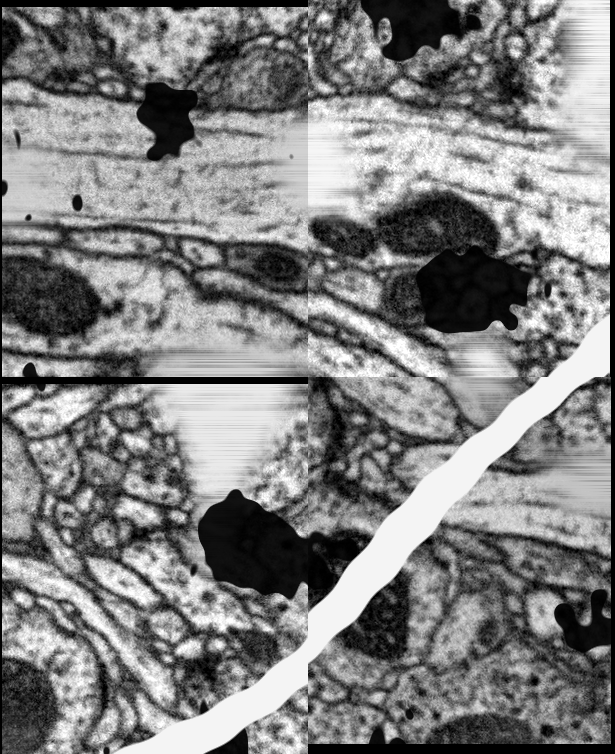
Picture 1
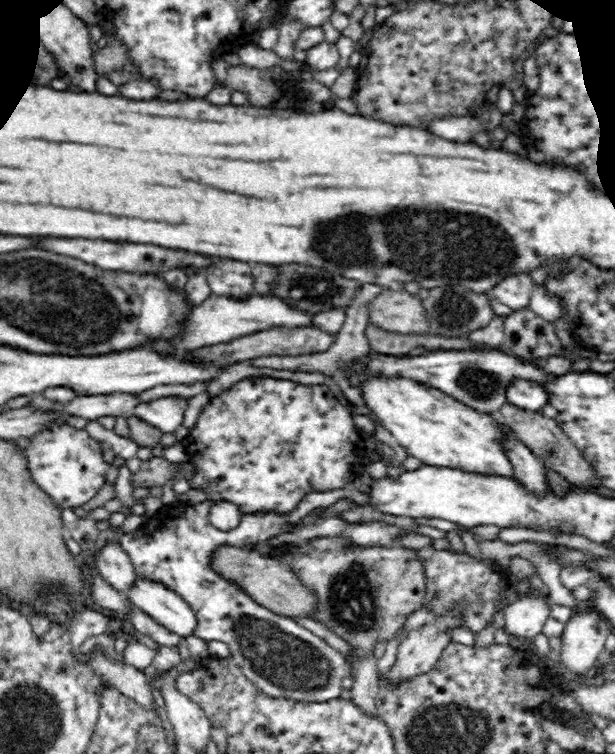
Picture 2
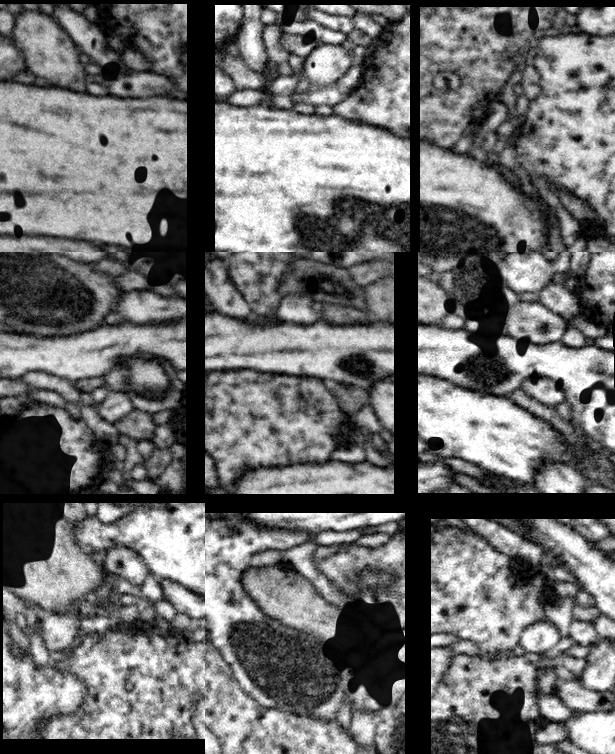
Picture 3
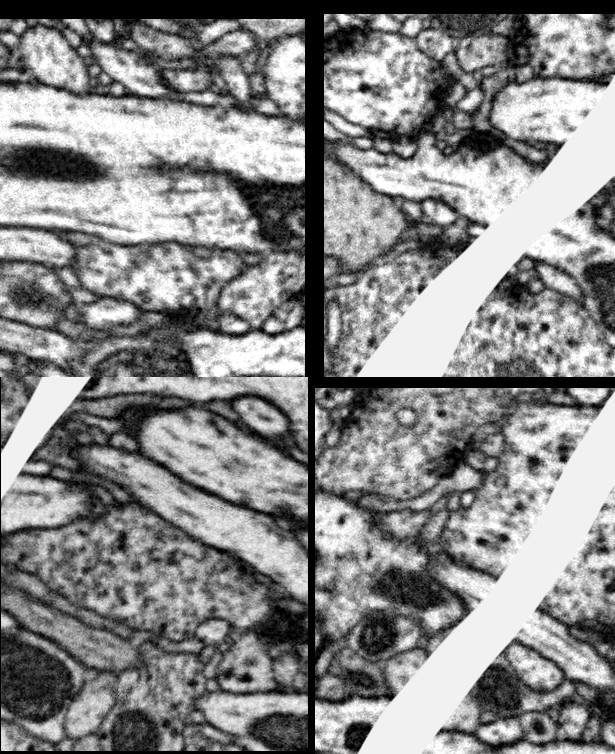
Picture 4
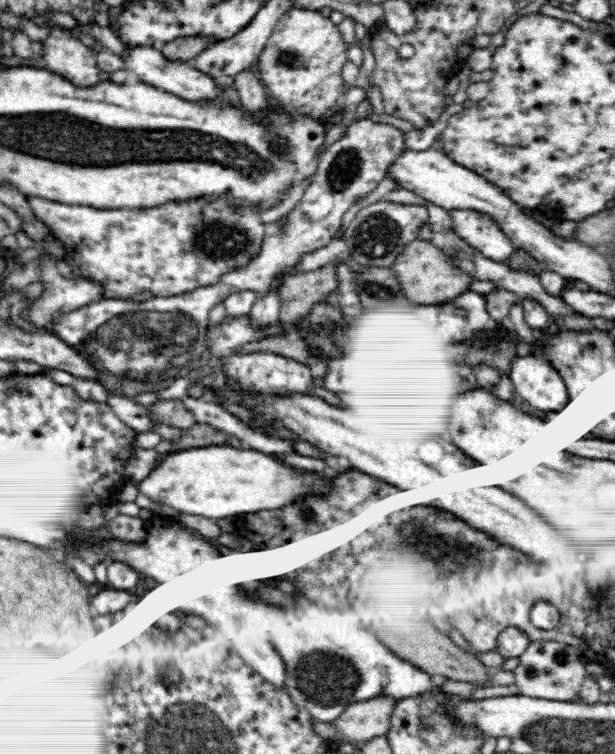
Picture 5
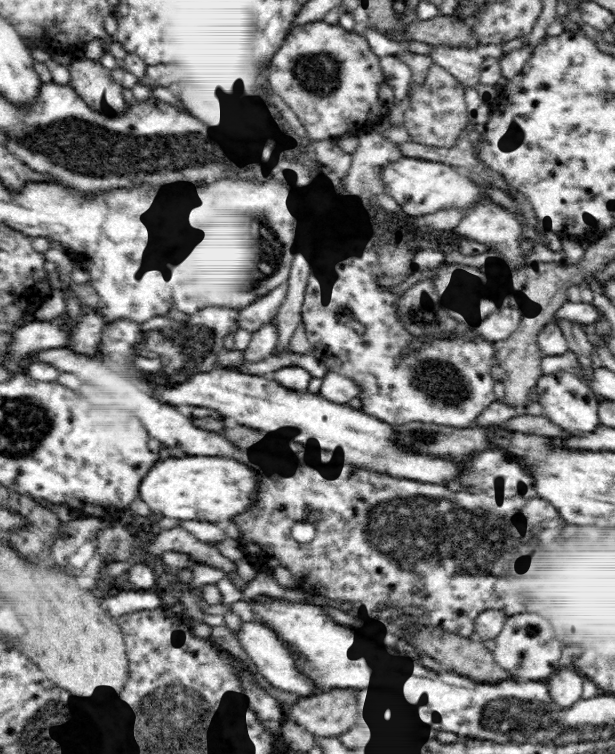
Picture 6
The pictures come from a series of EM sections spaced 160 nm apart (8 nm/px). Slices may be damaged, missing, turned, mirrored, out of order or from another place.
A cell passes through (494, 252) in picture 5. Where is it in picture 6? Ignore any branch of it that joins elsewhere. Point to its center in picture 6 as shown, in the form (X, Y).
(490, 224)

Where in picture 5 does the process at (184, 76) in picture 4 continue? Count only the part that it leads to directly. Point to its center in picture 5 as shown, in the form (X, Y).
(227, 58)

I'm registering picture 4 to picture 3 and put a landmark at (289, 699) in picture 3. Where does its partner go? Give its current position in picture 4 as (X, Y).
(18, 710)

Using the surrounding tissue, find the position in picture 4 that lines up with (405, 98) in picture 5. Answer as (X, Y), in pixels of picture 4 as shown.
(400, 480)

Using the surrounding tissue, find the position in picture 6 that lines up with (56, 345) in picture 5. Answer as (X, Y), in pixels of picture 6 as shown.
(75, 363)

